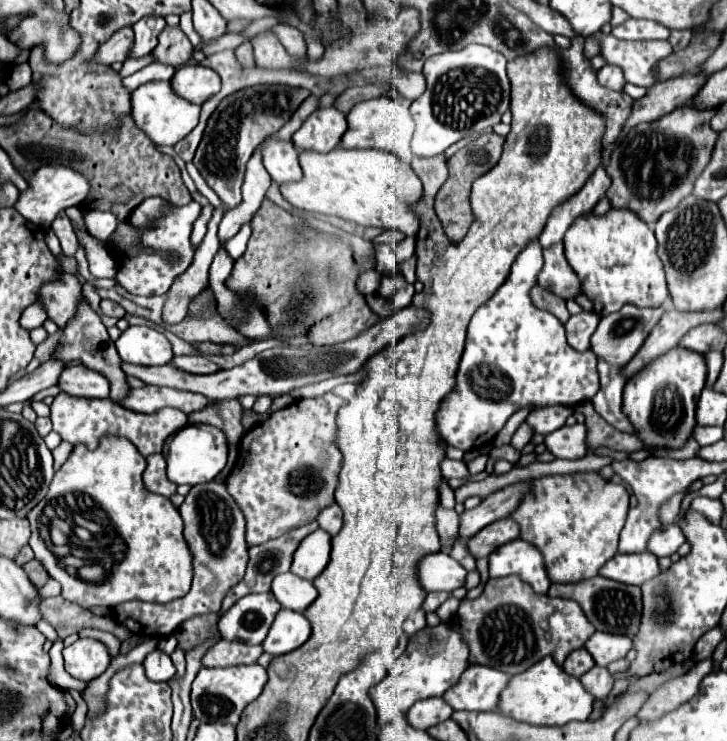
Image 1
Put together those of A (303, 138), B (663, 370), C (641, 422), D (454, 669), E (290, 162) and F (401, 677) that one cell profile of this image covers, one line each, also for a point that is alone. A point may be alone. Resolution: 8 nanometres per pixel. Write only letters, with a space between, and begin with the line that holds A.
A
B C
D F
E

